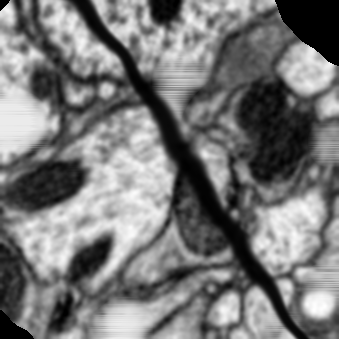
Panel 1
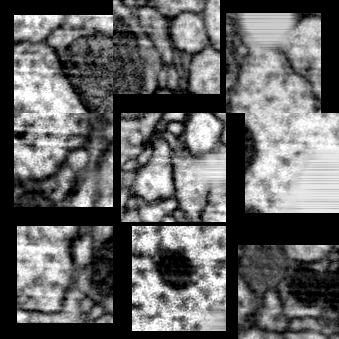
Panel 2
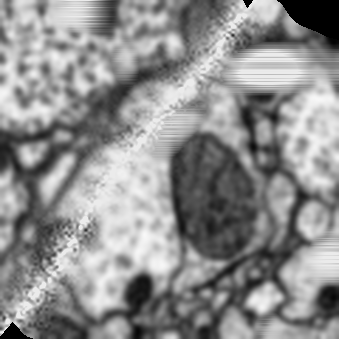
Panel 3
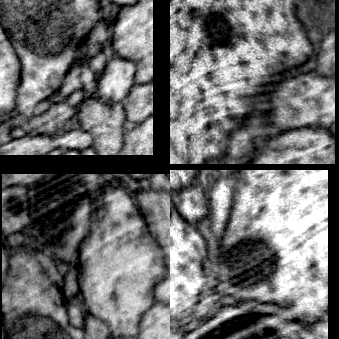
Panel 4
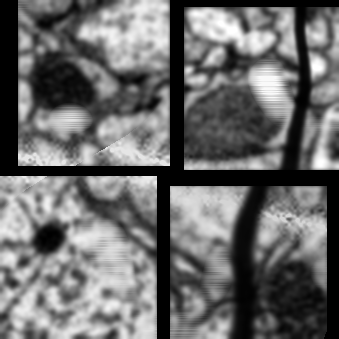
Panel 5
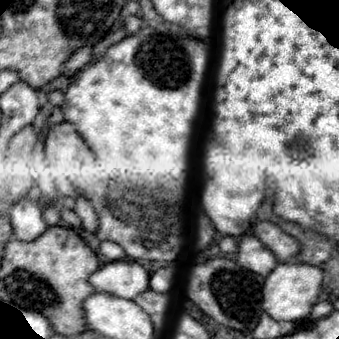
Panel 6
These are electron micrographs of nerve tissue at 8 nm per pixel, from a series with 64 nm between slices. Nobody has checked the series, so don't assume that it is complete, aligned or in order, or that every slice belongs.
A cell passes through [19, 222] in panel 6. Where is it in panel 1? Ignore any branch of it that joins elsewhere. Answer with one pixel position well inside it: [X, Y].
[227, 308]

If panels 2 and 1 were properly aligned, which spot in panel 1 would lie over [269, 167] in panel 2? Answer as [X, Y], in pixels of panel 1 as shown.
[68, 213]

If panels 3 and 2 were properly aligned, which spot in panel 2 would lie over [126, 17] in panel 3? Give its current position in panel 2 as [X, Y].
[199, 262]

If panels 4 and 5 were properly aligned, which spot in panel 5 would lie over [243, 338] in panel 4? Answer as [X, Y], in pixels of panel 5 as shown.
[288, 298]

